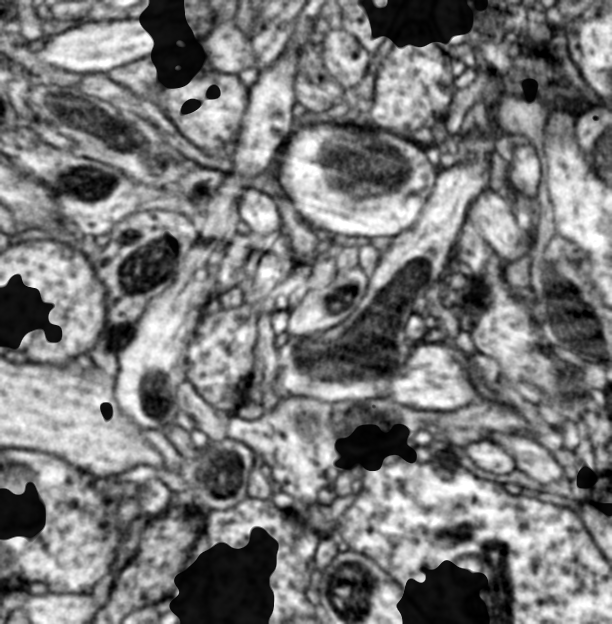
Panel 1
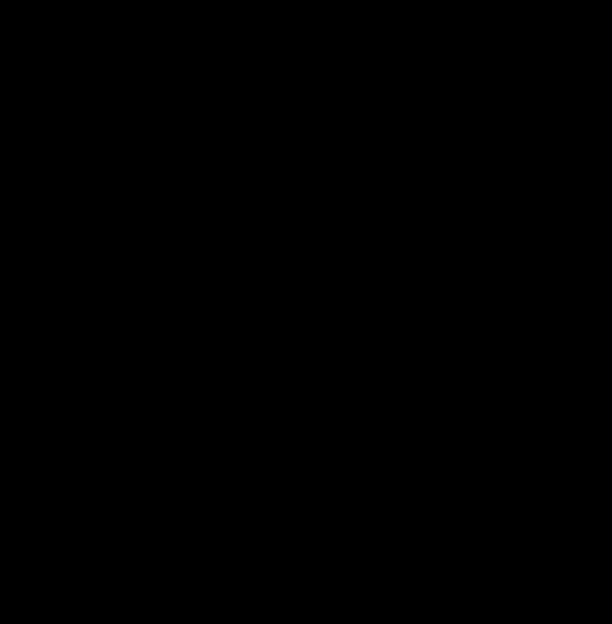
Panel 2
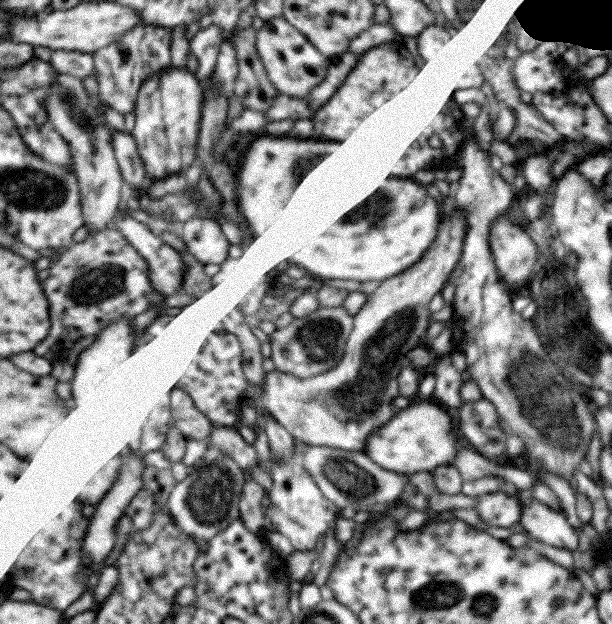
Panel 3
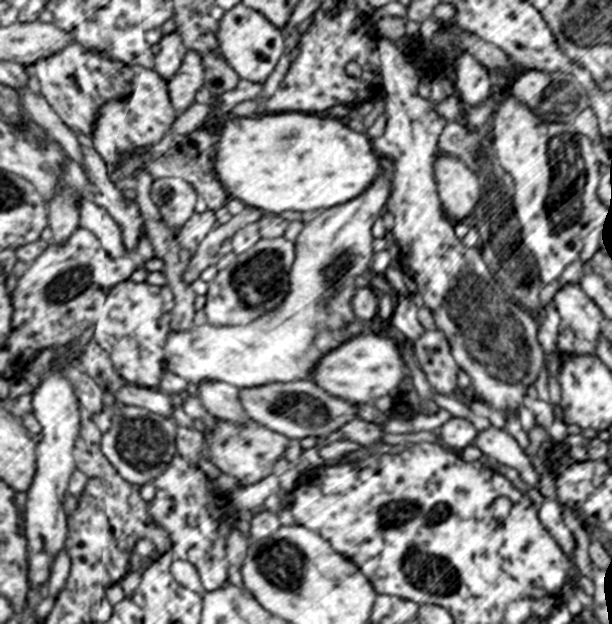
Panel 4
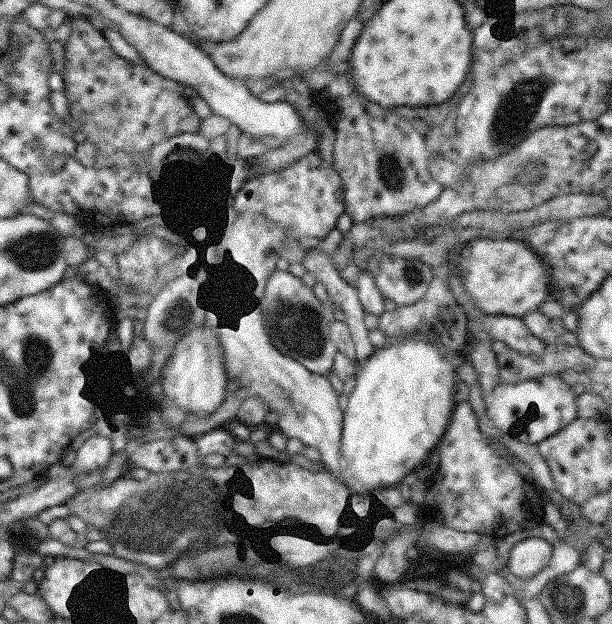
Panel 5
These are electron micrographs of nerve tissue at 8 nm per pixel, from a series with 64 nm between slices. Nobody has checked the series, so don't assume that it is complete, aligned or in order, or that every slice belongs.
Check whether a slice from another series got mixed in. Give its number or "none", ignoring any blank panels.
none

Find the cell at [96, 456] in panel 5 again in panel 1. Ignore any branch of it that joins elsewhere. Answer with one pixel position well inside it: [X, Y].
[487, 456]

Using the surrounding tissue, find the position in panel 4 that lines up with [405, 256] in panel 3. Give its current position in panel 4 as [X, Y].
[336, 189]

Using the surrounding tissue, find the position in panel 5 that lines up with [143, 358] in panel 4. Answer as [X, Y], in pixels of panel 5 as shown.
[263, 205]

